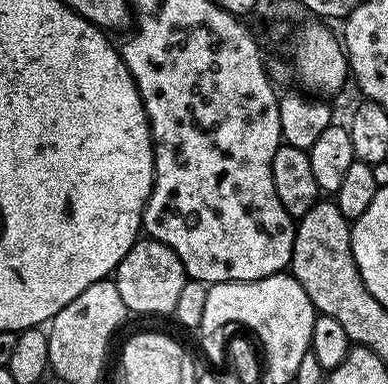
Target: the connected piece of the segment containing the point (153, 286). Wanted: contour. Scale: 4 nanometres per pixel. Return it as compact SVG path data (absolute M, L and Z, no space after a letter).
M140 237L139 241L125 252L121 264L116 268L113 281L121 300L128 311L134 314L174 315L181 288L189 281L181 260L173 248L161 244L156 238Z

